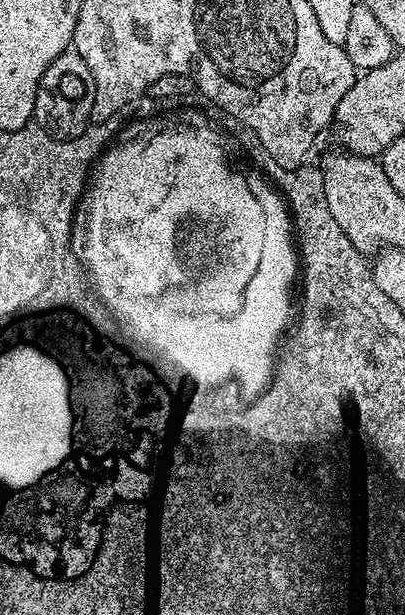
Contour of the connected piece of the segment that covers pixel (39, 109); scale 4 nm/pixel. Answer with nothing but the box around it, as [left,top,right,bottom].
[34,50,95,138]

